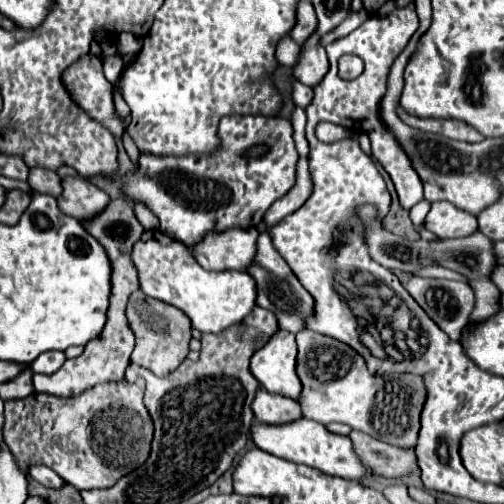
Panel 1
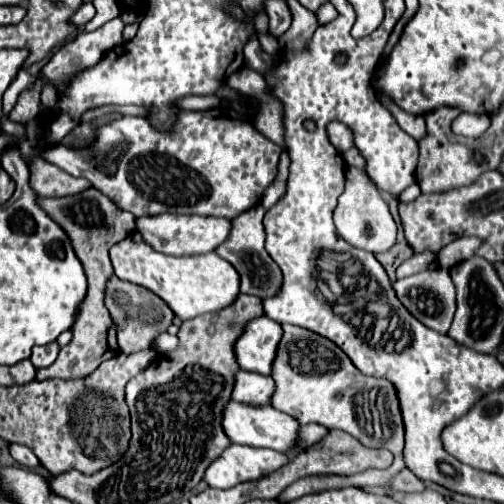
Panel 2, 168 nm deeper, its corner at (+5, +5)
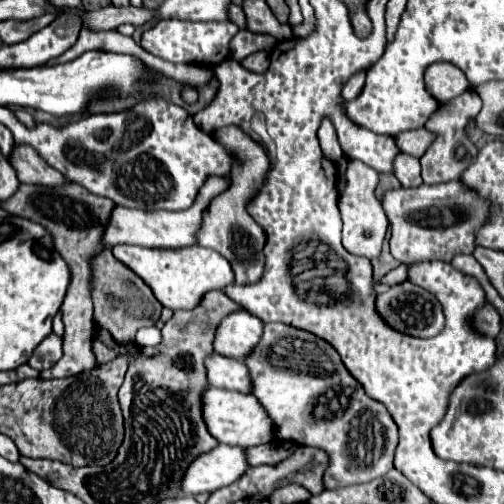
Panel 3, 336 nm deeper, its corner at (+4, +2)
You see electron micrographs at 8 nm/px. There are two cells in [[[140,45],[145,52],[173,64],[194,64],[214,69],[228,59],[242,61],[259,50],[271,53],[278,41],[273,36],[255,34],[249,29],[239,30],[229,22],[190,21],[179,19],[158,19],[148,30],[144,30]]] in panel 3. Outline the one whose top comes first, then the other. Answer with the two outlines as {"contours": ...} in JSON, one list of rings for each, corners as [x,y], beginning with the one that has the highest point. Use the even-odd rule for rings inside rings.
{"contours":[[[[158,19],[148,30],[144,30],[139,46],[145,52],[173,64],[194,64],[214,69],[231,59],[230,41],[238,32],[238,26],[229,22]]],[[[241,29],[230,41],[231,59],[242,61],[259,50],[270,54],[277,42],[273,36],[255,34],[249,29]]]]}

